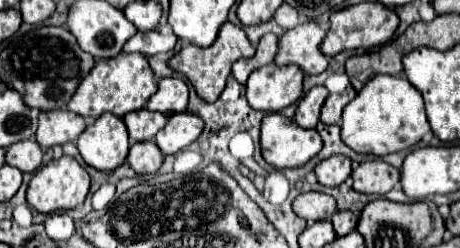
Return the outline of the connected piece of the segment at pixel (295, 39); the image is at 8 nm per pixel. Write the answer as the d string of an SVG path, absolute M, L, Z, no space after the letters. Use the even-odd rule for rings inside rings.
M304 22L292 30L286 30L278 42L276 64L296 64L304 74L320 74L328 68L328 58L322 54L320 44L326 32L318 22Z

